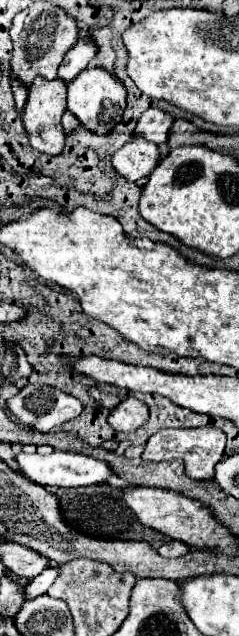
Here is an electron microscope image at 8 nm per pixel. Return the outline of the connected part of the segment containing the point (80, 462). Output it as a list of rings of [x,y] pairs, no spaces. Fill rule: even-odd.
[[[54,451],[52,455],[26,455],[26,453],[18,453],[16,455],[16,463],[18,463],[18,471],[28,477],[32,483],[38,483],[42,487],[84,487],[84,485],[96,485],[96,483],[104,483],[110,475],[112,469],[104,463],[98,461],[94,457],[88,455],[80,455],[80,453],[70,453],[70,451]]]

